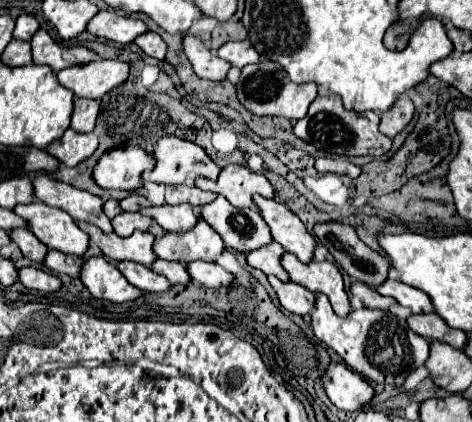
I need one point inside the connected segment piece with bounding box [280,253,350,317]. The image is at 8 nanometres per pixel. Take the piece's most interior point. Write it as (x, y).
(324, 277)

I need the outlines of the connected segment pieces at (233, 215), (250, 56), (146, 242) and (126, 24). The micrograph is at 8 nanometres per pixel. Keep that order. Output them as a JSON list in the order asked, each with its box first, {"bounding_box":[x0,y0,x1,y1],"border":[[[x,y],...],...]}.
[{"bounding_box":[200,195,272,253],"border":[[[218,195],[200,211],[202,219],[214,227],[228,249],[248,253],[272,243],[268,225],[256,209],[236,209],[226,197]]]},{"bounding_box":[218,41,260,67],"border":[[[230,41],[226,45],[222,45],[218,49],[218,55],[222,59],[226,59],[228,63],[232,63],[234,67],[246,67],[250,63],[258,63],[260,55],[258,51],[252,47],[250,41]]]},{"bounding_box":[78,221,156,265],"border":[[[78,221],[78,227],[90,235],[90,241],[100,247],[100,251],[112,261],[136,261],[150,265],[156,255],[152,253],[154,237],[144,231],[134,231],[130,237],[120,237],[116,233],[102,233],[96,225]]]},{"bounding_box":[88,11,148,45],"border":[[[100,11],[90,23],[88,23],[88,33],[108,39],[108,41],[116,41],[122,45],[132,43],[138,35],[146,33],[148,27],[144,21],[140,19],[132,19],[132,17],[124,17],[124,15],[116,15],[114,11]]]}]

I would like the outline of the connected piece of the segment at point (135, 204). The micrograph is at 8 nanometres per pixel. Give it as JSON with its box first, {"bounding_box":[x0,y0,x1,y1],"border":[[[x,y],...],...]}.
{"bounding_box":[120,193,144,211],"border":[[[136,193],[120,201],[122,211],[138,211],[142,205],[144,205],[144,203],[142,203],[142,197],[140,197],[140,195],[136,195]]]}

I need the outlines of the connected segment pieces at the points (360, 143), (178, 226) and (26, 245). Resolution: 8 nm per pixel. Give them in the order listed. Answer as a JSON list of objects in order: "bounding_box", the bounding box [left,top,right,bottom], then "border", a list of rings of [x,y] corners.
[{"bounding_box":[294,93,392,157],"border":[[[332,93],[326,97],[316,97],[316,101],[308,109],[308,115],[304,119],[296,121],[294,135],[298,135],[306,143],[312,143],[314,147],[318,147],[330,155],[344,155],[344,157],[374,155],[374,157],[382,157],[390,151],[392,139],[378,131],[378,123],[380,123],[380,113],[348,111],[348,109],[344,109],[340,95]]]},{"bounding_box":[140,203,196,233],"border":[[[180,203],[180,205],[160,205],[160,207],[146,207],[140,209],[142,215],[154,217],[154,221],[170,233],[182,233],[196,225],[196,215],[192,213],[192,205]]]},{"bounding_box":[8,229,46,263],"border":[[[12,229],[8,231],[10,239],[20,247],[22,255],[34,263],[42,263],[44,261],[44,255],[46,255],[46,247],[44,243],[40,243],[28,229]]]}]

